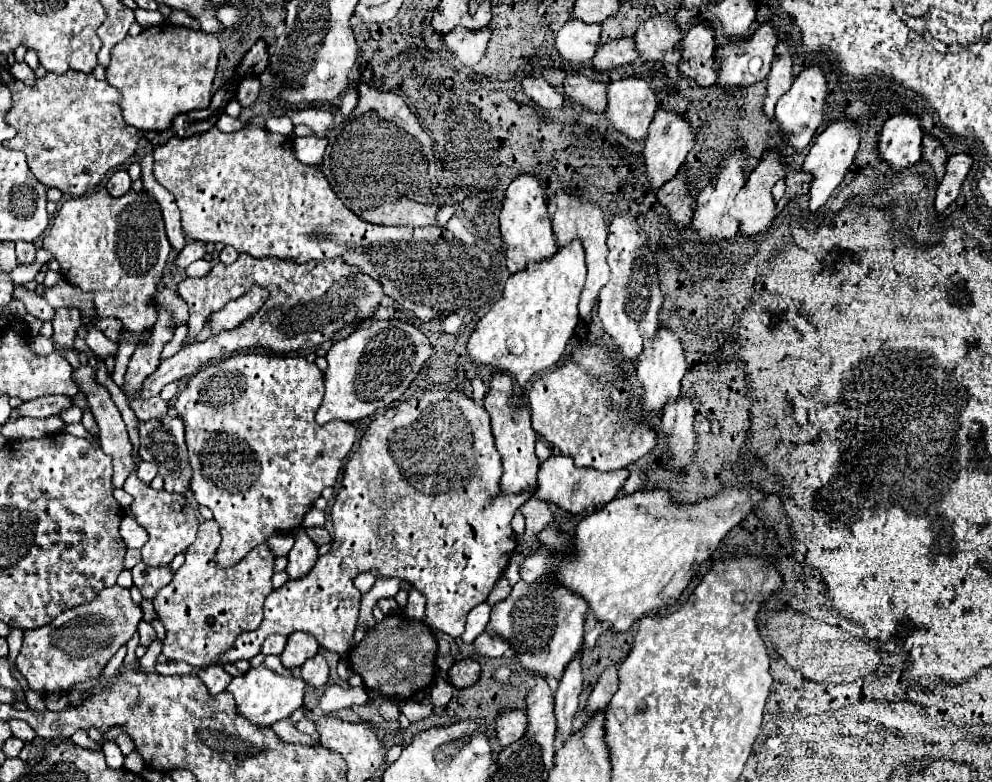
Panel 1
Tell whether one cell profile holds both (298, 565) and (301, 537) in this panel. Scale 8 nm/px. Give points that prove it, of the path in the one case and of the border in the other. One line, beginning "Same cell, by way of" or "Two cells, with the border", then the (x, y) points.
Same cell, by way of (306, 555)

